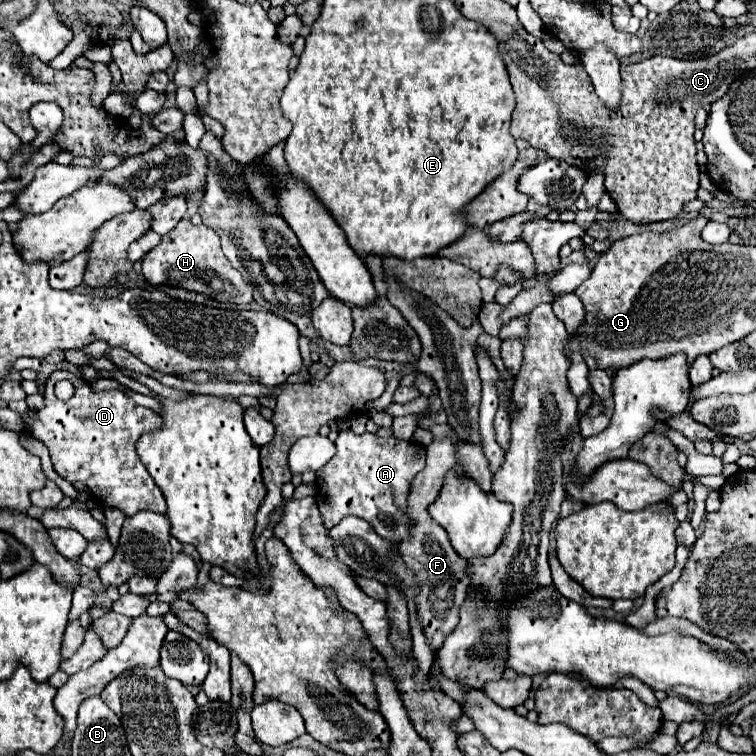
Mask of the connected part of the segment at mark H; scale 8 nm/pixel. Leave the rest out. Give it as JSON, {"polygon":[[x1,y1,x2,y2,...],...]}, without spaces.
{"polygon":[[181,219,175,229,161,237,161,243,143,257,143,273,151,285,179,285,197,293,205,293,221,303,247,305,253,299,253,289,243,281,241,273,231,267,221,251,219,235,207,225,193,225]]}

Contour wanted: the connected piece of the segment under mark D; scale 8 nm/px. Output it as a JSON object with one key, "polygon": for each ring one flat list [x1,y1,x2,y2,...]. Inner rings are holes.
{"polygon":[[55,371,45,383,43,397,45,407,35,413,31,435,49,449,53,467,65,481,85,483,99,503,117,507,125,515,135,515,143,509,155,513,167,511,161,489,145,471,145,465,135,451,135,443,143,431,159,427,161,417,155,411,135,405,119,389,93,393,91,385,71,371],[61,379,75,385,75,395,69,401,59,401,53,393,53,385]]}

